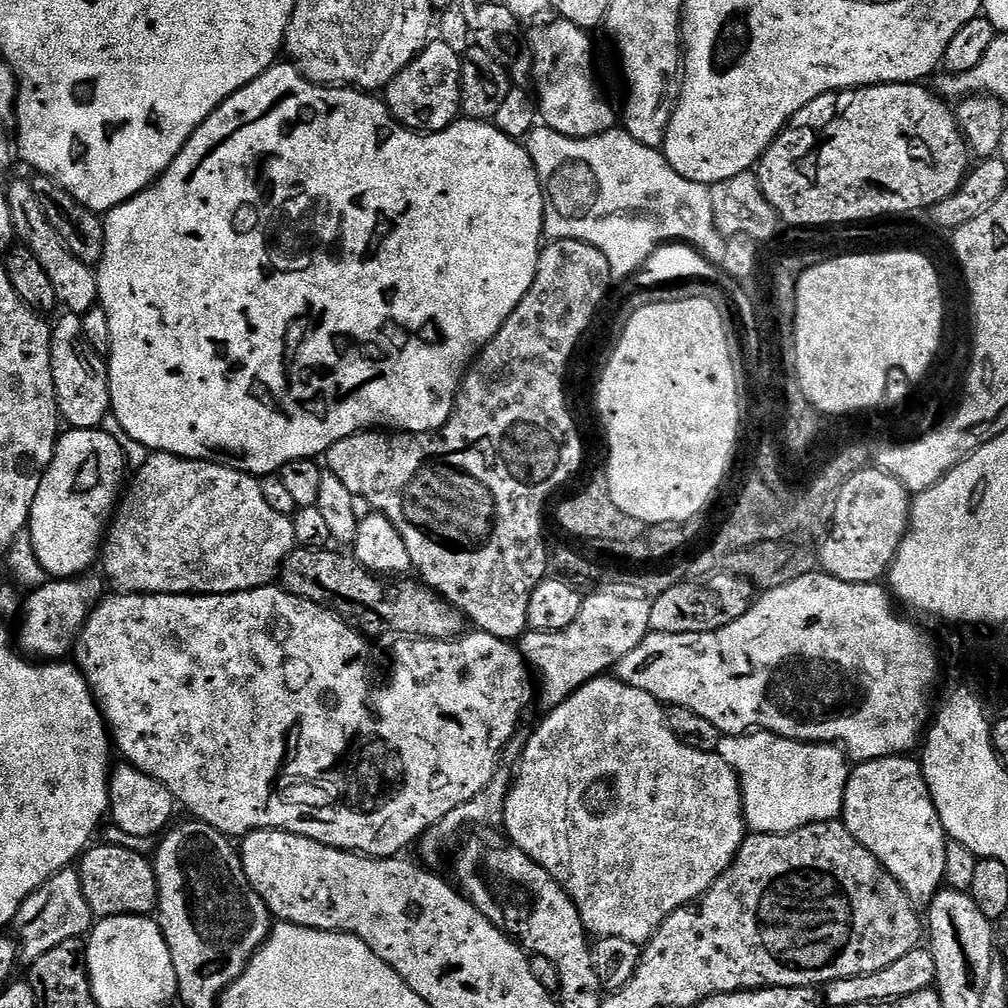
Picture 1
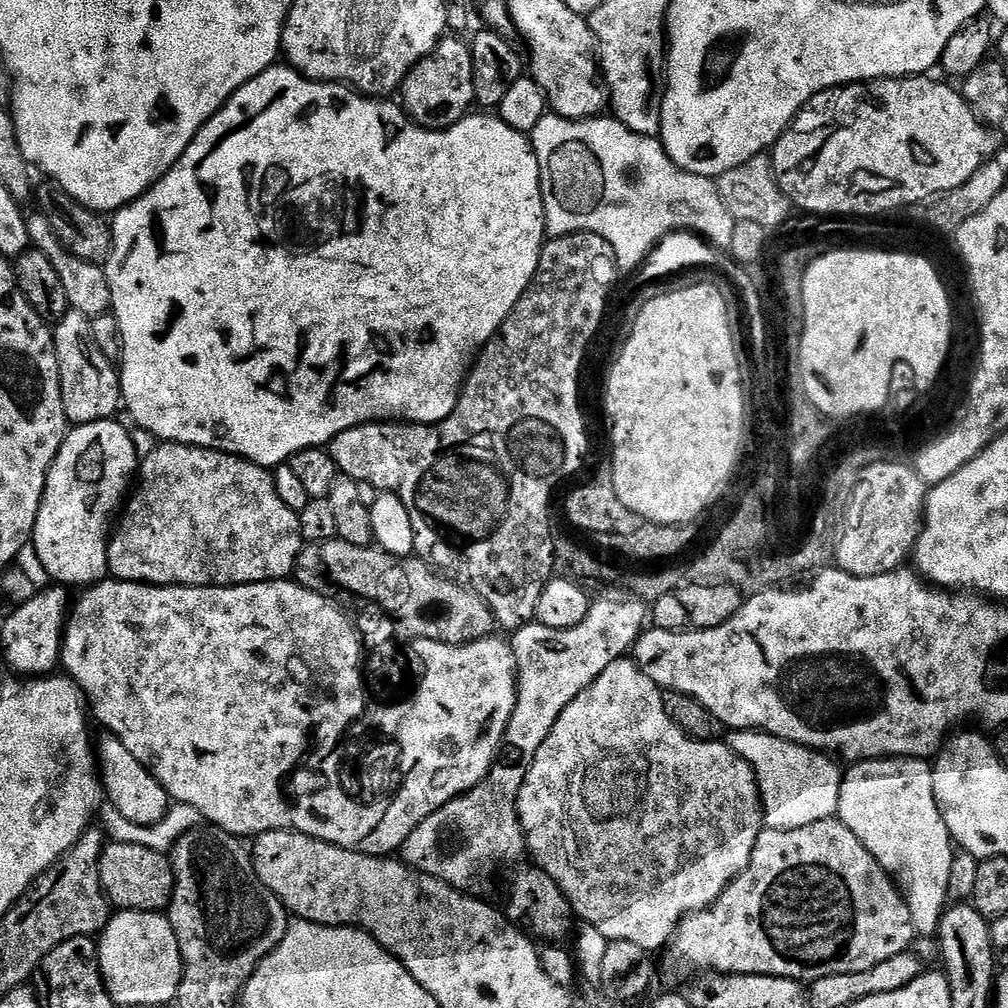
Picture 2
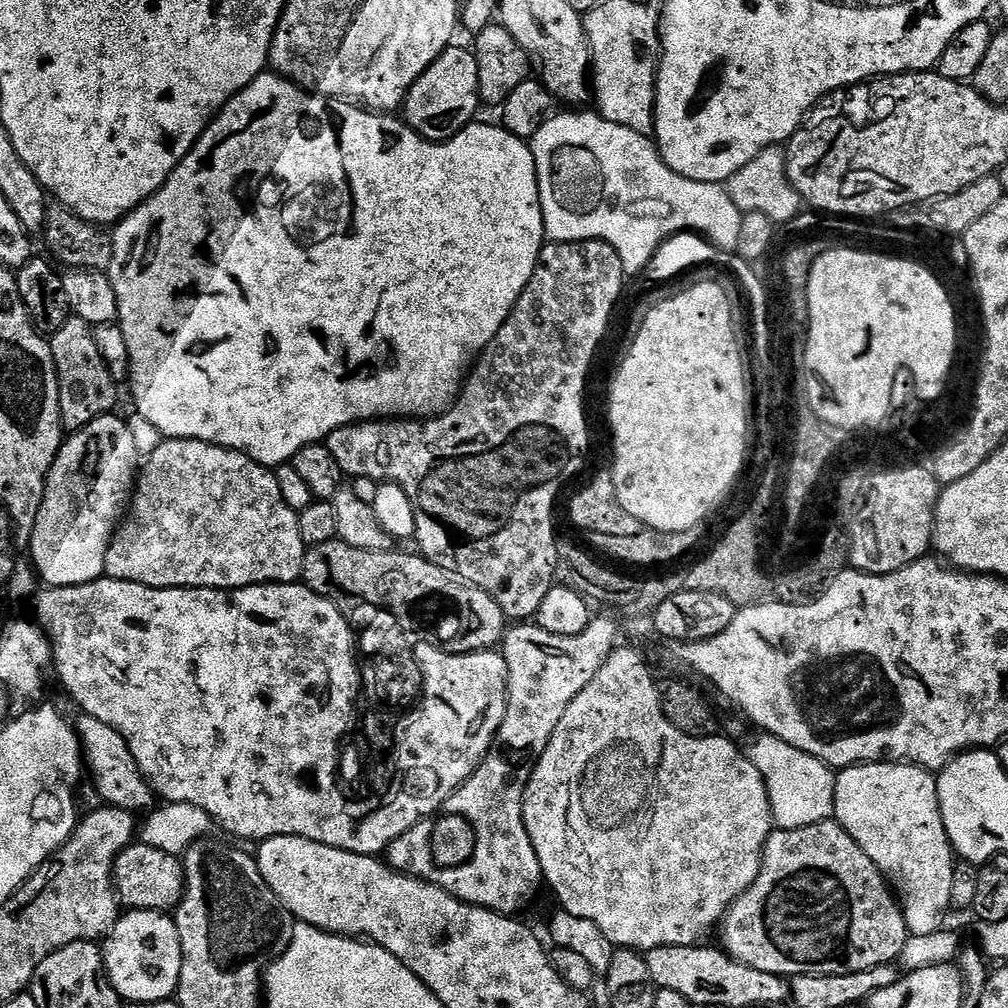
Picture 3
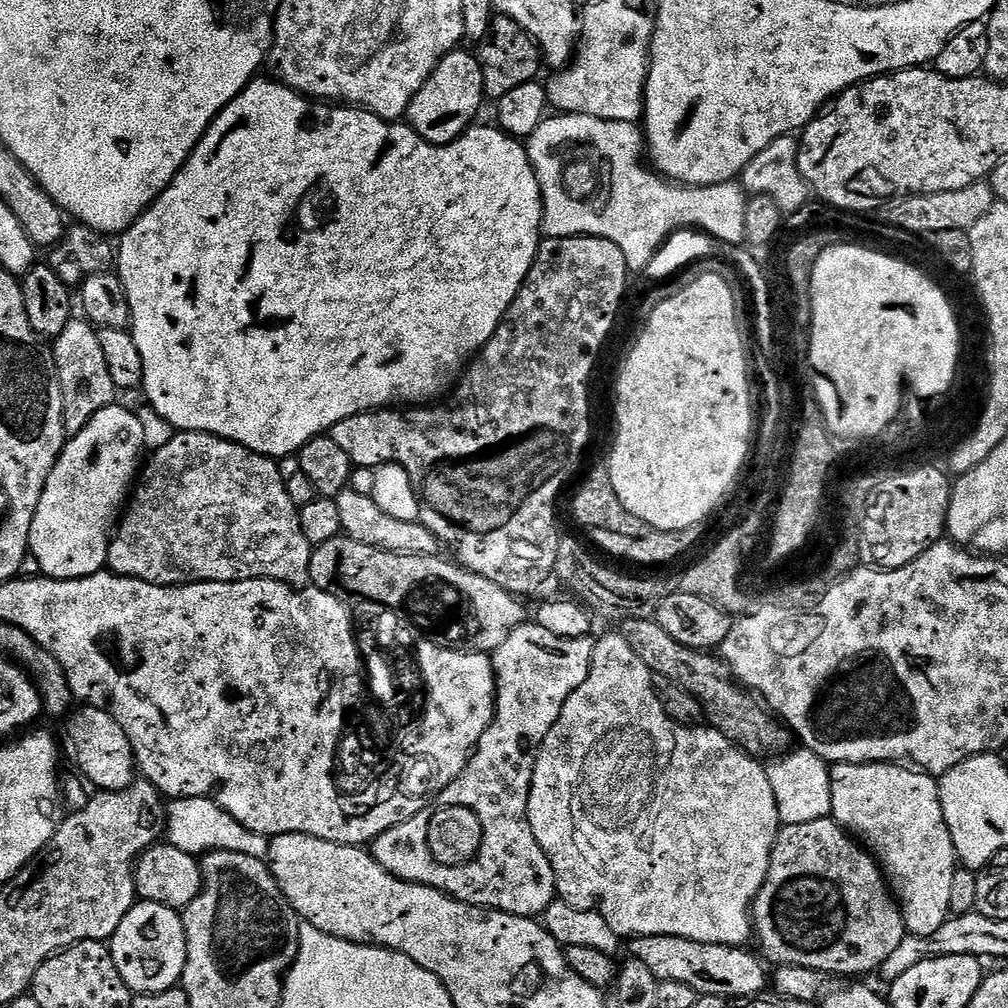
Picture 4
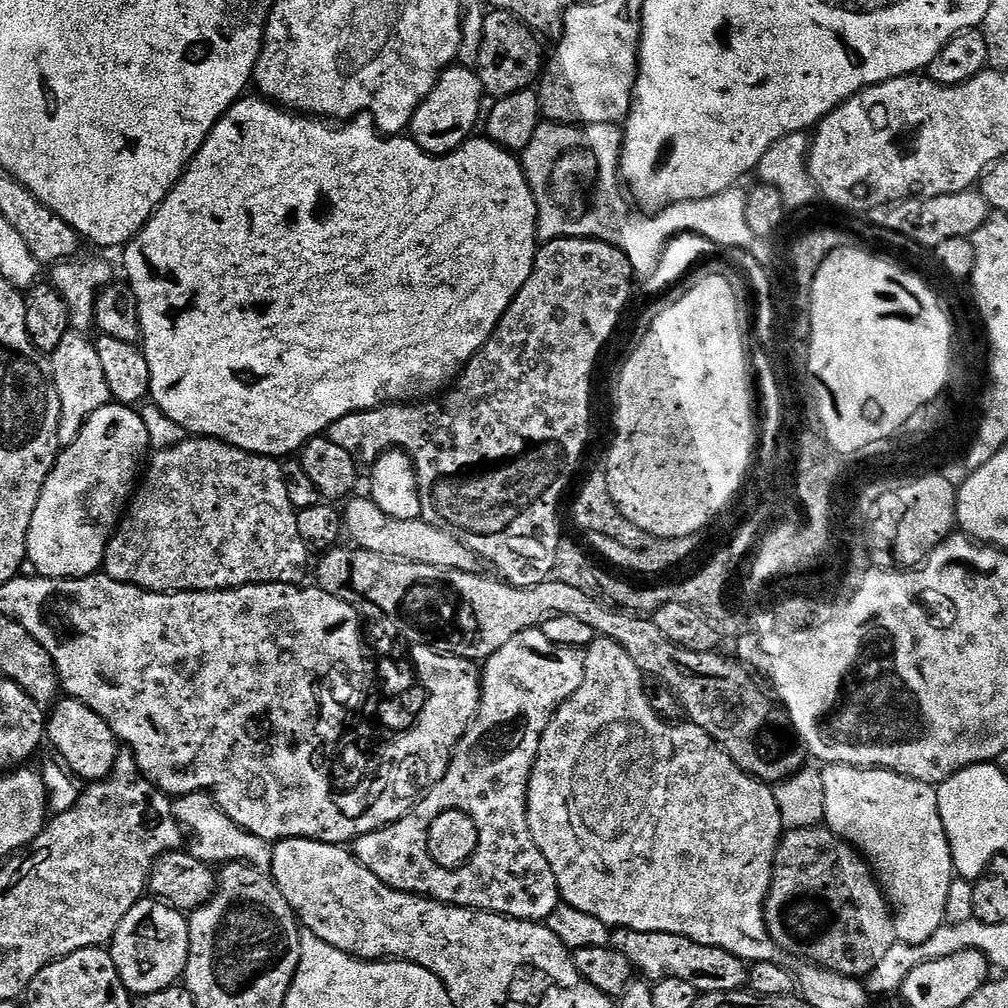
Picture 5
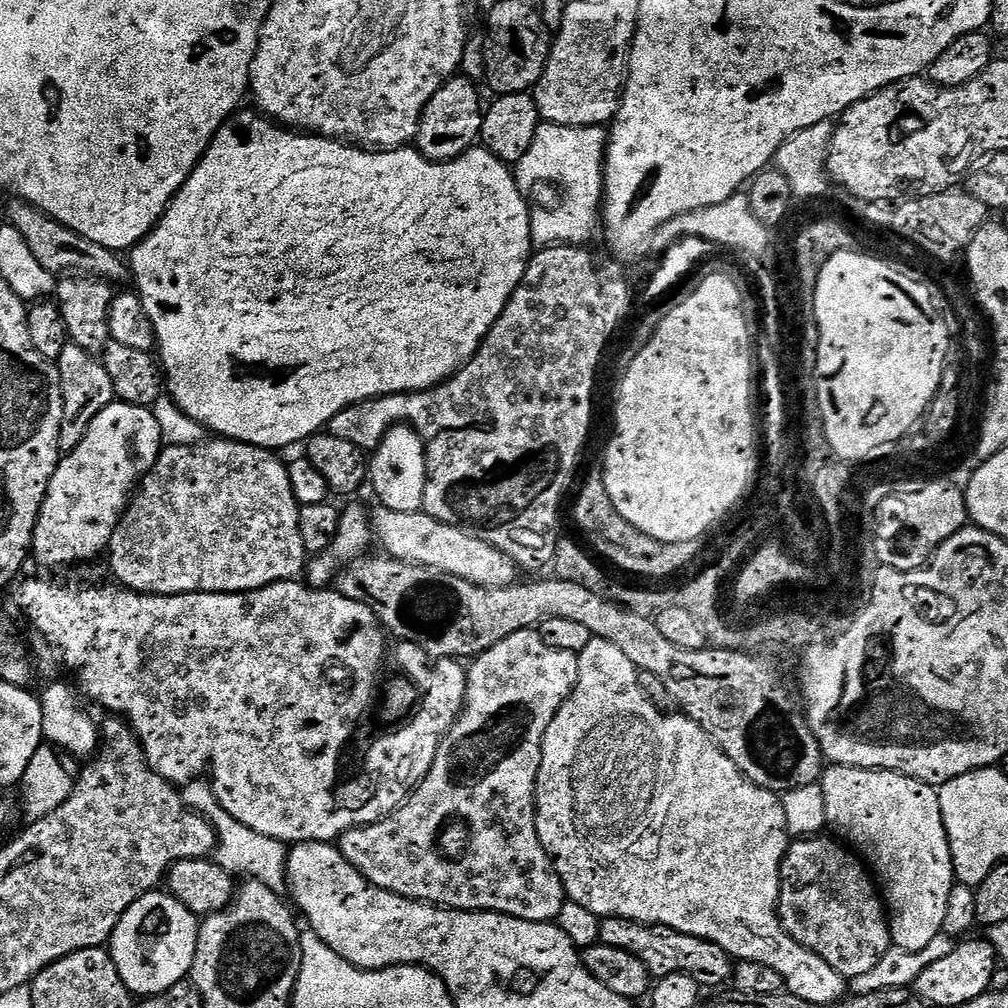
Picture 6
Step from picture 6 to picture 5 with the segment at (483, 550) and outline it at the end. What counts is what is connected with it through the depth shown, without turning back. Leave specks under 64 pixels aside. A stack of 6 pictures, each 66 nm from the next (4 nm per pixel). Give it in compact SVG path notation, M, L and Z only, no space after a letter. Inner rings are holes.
M349 499L343 505L342 515L347 535L352 535L351 543L367 552L392 556L396 560L408 560L412 564L425 564L439 568L453 568L463 572L476 572L478 557L470 551L449 529L428 524L423 518L419 520L402 520L382 514L382 510L373 500Z

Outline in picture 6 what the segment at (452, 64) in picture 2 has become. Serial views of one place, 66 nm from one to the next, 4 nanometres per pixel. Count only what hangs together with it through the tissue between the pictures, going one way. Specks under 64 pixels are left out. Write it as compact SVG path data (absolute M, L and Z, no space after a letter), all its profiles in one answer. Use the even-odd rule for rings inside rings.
M457 74L440 87L438 94L430 98L420 119L420 129L414 141L415 147L428 160L456 160L480 140L480 131L486 111L480 105L480 92L475 83L463 74Z

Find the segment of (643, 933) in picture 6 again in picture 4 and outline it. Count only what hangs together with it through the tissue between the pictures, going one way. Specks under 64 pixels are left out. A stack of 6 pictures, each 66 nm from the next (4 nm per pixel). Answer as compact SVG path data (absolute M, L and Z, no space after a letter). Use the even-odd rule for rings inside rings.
M638 936L629 939L627 944L627 955L646 966L657 981L684 982L701 996L747 1001L759 997L763 993L760 991L770 984L769 973L764 973L765 965L744 952L748 950L736 946L690 942L677 936Z

